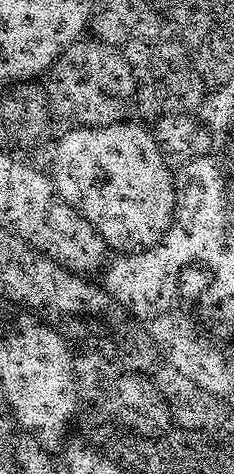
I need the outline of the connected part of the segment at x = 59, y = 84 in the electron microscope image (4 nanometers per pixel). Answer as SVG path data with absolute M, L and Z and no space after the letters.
M81 37L73 45L69 45L53 61L53 65L45 72L45 86L47 88L47 102L51 104L52 112L56 116L64 115L75 125L85 127L104 127L114 123L124 122L128 118L131 99L135 95L137 80L133 69L129 69L129 61L116 44L102 43L94 37Z

